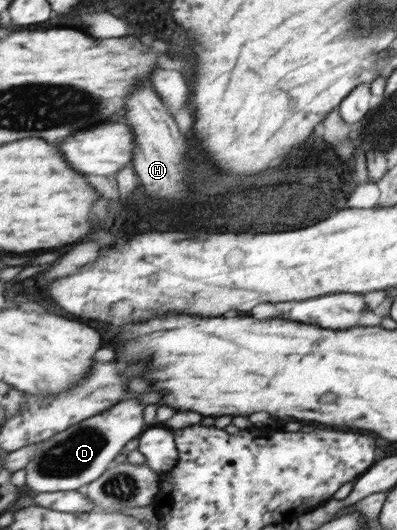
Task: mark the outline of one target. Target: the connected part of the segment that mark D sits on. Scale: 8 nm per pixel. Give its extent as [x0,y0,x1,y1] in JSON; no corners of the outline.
[25,399,145,493]

